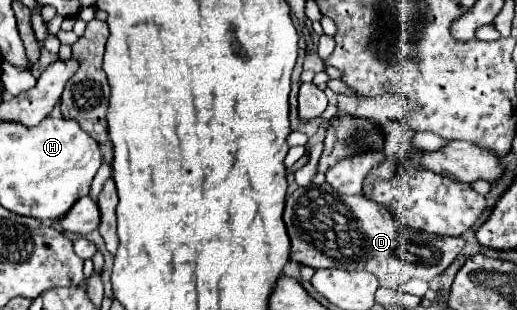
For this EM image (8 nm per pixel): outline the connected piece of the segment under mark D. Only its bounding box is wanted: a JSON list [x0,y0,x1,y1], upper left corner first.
[284,183,466,289]

